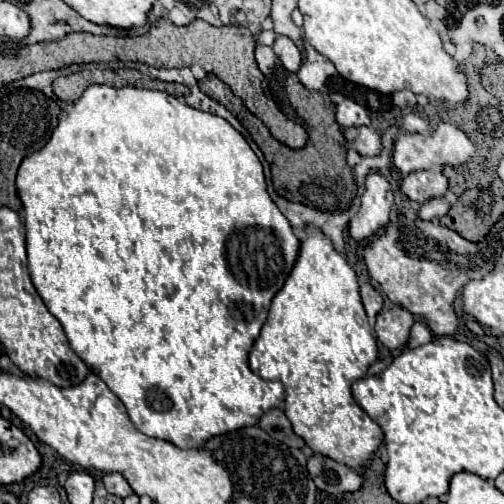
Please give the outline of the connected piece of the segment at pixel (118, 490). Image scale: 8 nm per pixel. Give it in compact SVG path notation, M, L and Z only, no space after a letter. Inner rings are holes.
M109 472L109 474L103 474L103 484L105 484L105 488L109 490L109 492L113 492L115 496L121 496L121 498L125 498L127 494L131 494L133 490L131 490L131 486L127 484L127 480L119 474L119 472Z

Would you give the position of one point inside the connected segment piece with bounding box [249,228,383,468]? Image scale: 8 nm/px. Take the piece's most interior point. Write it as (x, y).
(316, 340)

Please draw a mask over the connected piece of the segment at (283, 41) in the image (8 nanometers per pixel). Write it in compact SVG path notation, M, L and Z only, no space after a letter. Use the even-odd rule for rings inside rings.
M279 34L279 36L275 38L273 50L275 50L275 54L279 56L279 60L283 62L283 66L285 66L287 70L291 70L291 72L297 72L297 70L299 70L303 56L301 56L299 48L295 46L295 42L293 42L289 36L281 36L281 34Z

